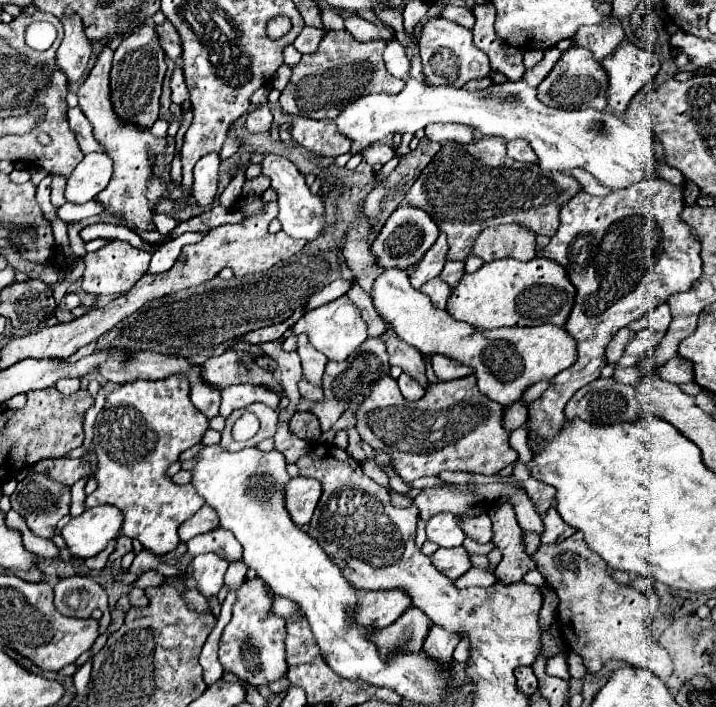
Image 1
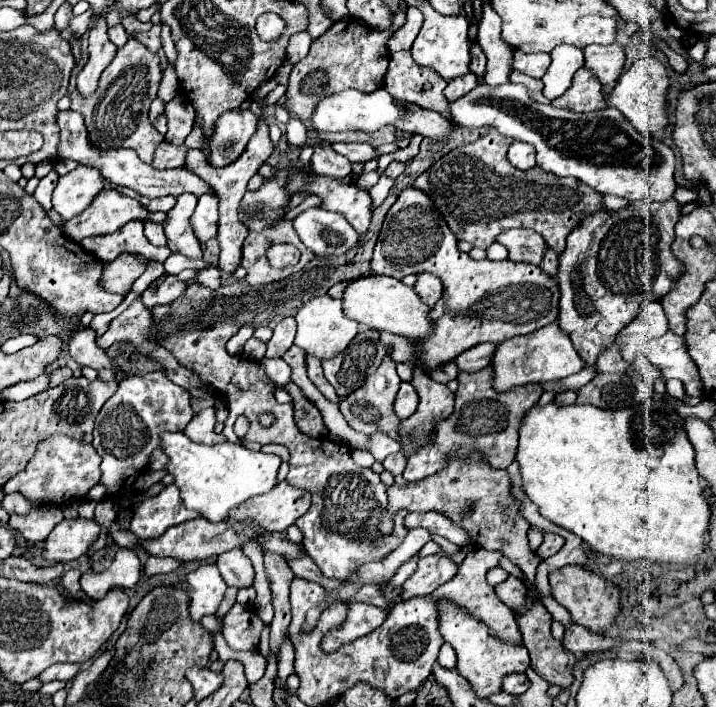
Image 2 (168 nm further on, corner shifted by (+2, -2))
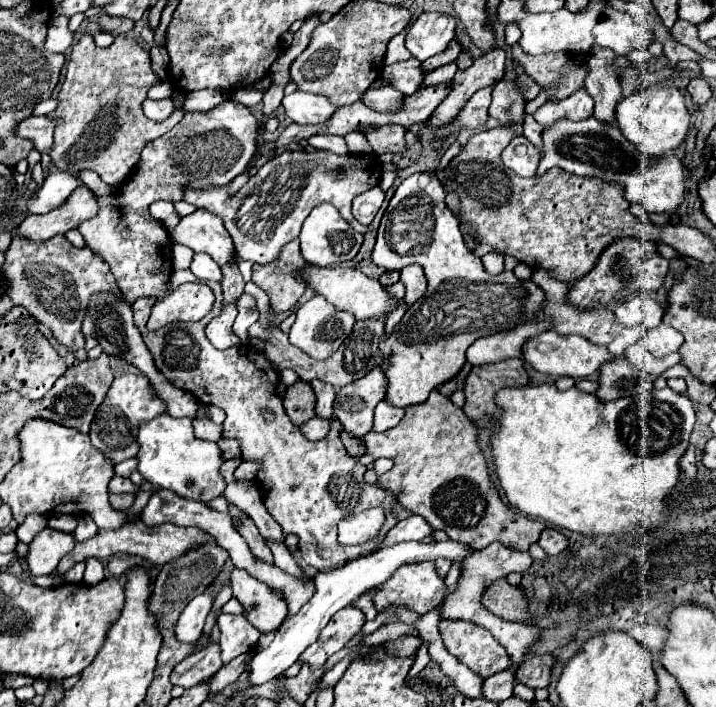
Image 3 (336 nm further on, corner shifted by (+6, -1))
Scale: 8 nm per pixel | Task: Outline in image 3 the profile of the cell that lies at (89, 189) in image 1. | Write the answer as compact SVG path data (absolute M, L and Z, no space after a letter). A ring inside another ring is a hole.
M55 171L47 175L43 185L39 187L37 195L27 201L27 211L35 215L49 213L51 209L59 207L77 187L77 179L65 171Z

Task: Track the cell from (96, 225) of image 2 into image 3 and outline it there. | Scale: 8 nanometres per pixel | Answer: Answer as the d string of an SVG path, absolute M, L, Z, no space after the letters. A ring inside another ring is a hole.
M79 185L55 211L45 215L27 215L13 233L31 241L47 241L55 235L67 233L73 227L79 227L81 221L91 219L97 211L99 205L95 203L95 195L87 187Z

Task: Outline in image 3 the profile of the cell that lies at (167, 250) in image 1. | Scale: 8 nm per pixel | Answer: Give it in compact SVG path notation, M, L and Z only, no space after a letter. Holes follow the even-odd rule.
M195 253L191 263L191 271L199 277L199 279L213 279L213 281L221 281L223 279L223 273L219 269L219 265L203 255L203 253Z

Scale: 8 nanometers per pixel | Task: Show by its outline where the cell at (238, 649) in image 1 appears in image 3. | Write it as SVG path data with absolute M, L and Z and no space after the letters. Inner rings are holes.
M219 615L221 629L221 657L223 663L233 661L241 653L251 653L257 647L261 633L251 627L251 623L243 615Z

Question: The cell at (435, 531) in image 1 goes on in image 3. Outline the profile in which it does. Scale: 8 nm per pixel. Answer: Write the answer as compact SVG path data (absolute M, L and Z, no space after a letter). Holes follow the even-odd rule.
M453 540L443 542L432 542L429 545L421 543L421 541L407 541L407 543L399 543L395 547L385 547L373 555L349 561L345 567L331 571L331 573L317 573L315 575L315 585L317 591L311 597L311 601L307 601L297 615L289 617L287 623L283 623L283 627L279 627L279 631L275 633L275 639L271 641L271 645L259 653L255 653L255 657L251 659L251 669L247 673L247 681L249 685L261 685L265 681L271 681L275 675L285 673L301 655L301 651L305 651L311 643L315 643L315 639L319 637L321 629L325 627L325 623L343 607L351 605L361 593L365 593L371 587L383 585L397 567L401 567L403 563L421 563L421 561L435 561L439 557L449 559L452 563L455 561L462 562L467 556L473 555L475 549L467 544Z

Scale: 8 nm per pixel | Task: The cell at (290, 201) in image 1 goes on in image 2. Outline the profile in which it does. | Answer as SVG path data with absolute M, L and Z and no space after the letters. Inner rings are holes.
M319 206L309 208L305 212L301 212L299 216L293 218L293 228L297 232L297 236L301 238L301 242L313 250L315 254L343 254L349 248L353 248L359 240L359 234L349 226L349 222L337 214L337 212L327 212Z

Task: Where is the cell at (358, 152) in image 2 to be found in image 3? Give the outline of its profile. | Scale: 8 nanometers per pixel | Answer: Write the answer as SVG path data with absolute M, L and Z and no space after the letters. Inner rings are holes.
M311 135L307 139L307 143L315 149L323 149L323 151L331 151L337 155L347 153L347 145L343 137L333 137L333 135Z

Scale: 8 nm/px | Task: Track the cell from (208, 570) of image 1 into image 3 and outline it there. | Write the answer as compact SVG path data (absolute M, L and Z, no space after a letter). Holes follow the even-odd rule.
M207 591L191 599L191 603L179 615L179 621L175 627L175 639L179 643L195 643L201 637L205 617L211 611L211 605L213 605L213 597Z

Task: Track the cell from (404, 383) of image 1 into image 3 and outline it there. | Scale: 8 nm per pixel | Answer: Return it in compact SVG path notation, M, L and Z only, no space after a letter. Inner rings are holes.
M381 401L377 407L375 407L375 421L373 421L373 429L371 431L387 431L389 427L395 427L401 417L403 417L405 409L395 409L391 407L389 403Z

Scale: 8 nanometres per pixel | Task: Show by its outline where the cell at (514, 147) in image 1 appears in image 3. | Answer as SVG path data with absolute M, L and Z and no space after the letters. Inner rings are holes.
M513 137L505 147L501 161L505 167L515 171L519 177L533 177L539 165L539 149L527 137Z

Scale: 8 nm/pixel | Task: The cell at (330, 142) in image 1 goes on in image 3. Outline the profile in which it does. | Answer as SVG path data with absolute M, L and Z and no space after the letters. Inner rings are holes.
M383 125L365 133L371 149L377 155L383 153L403 153L407 151L405 143L405 129L401 125Z

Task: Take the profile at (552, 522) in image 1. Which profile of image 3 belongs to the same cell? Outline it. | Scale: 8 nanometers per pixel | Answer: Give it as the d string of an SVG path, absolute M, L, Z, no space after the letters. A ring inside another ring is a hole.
M547 527L543 533L541 533L541 539L539 539L539 545L547 551L547 555L559 555L567 545L567 537L563 533L559 533L557 529L551 529Z

